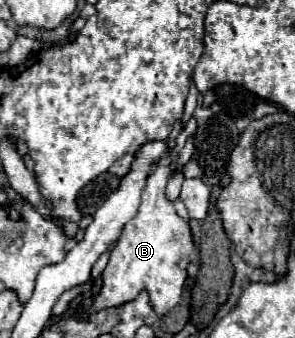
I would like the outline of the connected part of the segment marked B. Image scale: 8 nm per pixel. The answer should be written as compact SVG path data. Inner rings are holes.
M171 151L169 157L161 161L161 169L157 169L153 177L149 177L149 185L145 185L137 217L125 225L121 237L117 239L117 245L113 247L109 263L103 271L103 287L93 303L95 311L133 301L133 297L137 297L141 289L149 291L151 305L159 317L169 313L179 303L187 279L187 265L191 263L191 253L195 245L187 221L183 221L175 213L173 203L165 197L169 163Z

